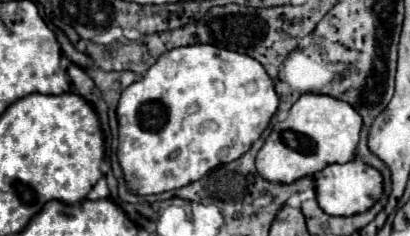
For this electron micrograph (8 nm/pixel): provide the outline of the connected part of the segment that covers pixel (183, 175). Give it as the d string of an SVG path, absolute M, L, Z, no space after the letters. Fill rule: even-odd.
M212 44L168 50L148 68L142 80L122 92L118 102L118 160L128 190L132 194L160 194L182 188L202 178L208 170L240 158L268 128L276 110L274 82L258 60Z

